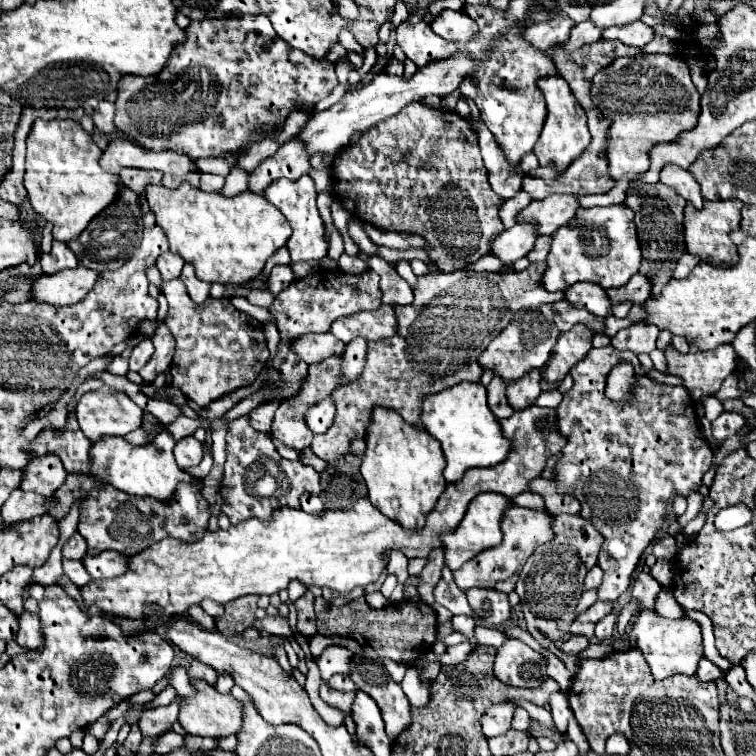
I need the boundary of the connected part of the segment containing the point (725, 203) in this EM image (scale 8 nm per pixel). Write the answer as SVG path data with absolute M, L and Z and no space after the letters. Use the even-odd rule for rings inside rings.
M705 200L703 210L695 210L689 202L685 206L685 250L699 256L703 262L713 266L733 266L737 264L737 246L731 242L729 234L741 224L741 202L739 200Z

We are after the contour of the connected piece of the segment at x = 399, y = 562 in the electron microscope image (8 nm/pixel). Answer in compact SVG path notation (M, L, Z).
M389 552L389 566L387 566L387 570L389 570L389 574L395 574L397 576L397 580L399 580L399 586L403 586L405 584L405 580L409 578L409 572L407 572L407 558L401 554L401 552Z

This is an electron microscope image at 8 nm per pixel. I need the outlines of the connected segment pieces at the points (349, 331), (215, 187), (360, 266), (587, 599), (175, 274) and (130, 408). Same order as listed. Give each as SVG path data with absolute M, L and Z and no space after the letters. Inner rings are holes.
M381 306L373 312L357 312L353 316L345 316L333 322L331 332L345 344L353 338L361 336L365 340L381 340L391 338L397 332L397 318L393 306Z
M203 174L199 188L203 188L203 192L219 192L225 184L223 176L213 176L213 174Z
M347 252L341 254L341 258L339 258L339 268L341 268L343 272L347 272L347 274L363 274L365 270L369 270L367 262L363 262L363 260L357 258L357 256L349 256Z
M587 590L587 592L583 592L583 596L581 596L581 600L577 602L577 612L575 612L575 618L581 614L581 612L585 612L593 602L597 600L597 590Z
M165 252L157 258L155 266L161 272L163 280L173 280L173 278L179 278L183 264L185 264L185 260L181 260L181 256L177 256L173 252Z
M97 390L81 396L77 420L83 434L91 442L97 442L103 436L125 436L137 430L143 420L143 410L123 392Z

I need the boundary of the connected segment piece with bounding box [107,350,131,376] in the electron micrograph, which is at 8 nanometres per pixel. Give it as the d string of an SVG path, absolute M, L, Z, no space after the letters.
M125 350L121 356L117 356L117 358L109 364L107 372L115 374L115 376L125 376L125 374L127 374L127 366L129 366L129 354L131 354L131 350Z

